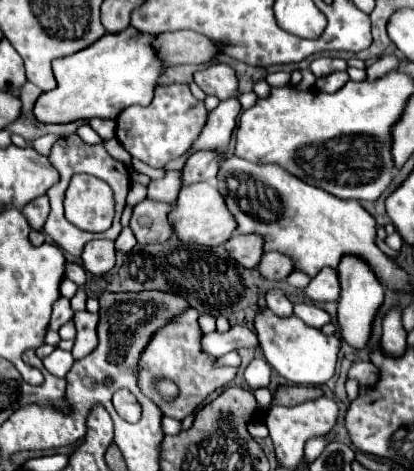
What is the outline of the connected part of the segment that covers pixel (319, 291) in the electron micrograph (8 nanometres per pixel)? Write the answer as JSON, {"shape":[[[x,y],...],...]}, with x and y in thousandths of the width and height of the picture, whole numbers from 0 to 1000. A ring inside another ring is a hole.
{"shape":[[[775,571],[751,601],[732,614],[732,622],[761,643],[790,643],[819,635],[819,588],[814,571]]]}

